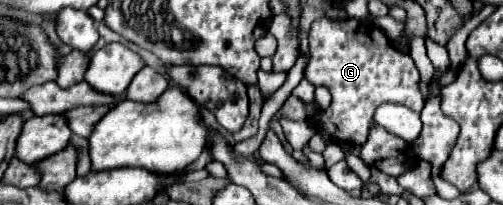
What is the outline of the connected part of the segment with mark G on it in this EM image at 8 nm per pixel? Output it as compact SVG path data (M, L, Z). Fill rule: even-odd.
M319 18L309 32L311 60L305 68L305 78L313 86L327 86L333 102L329 110L311 118L317 130L325 130L335 140L349 144L365 144L373 122L373 112L383 102L405 104L411 110L421 110L425 100L419 90L419 70L411 56L395 50L387 36L369 20L327 20Z

